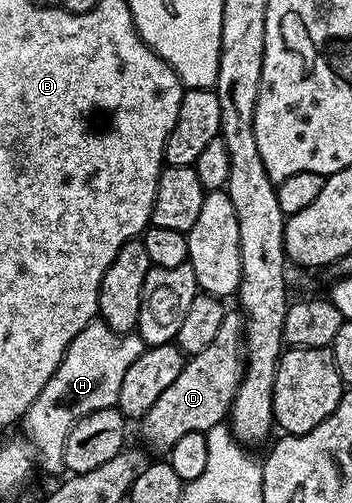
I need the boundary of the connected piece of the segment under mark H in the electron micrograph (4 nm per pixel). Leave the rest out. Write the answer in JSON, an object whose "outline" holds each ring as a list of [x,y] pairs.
{"outline":[[[94,321],[88,323],[71,345],[67,345],[67,353],[63,353],[63,361],[59,361],[59,369],[49,375],[47,385],[43,385],[43,393],[35,397],[35,401],[25,411],[23,428],[25,427],[24,438],[30,447],[33,448],[36,458],[39,460],[39,467],[49,475],[57,475],[65,471],[63,461],[63,449],[67,445],[67,433],[71,433],[80,419],[87,417],[87,413],[95,413],[99,409],[116,407],[119,401],[119,389],[123,385],[123,376],[127,374],[127,369],[131,369],[135,357],[139,357],[145,352],[145,342],[136,333],[120,335],[115,333],[106,323]]]}

